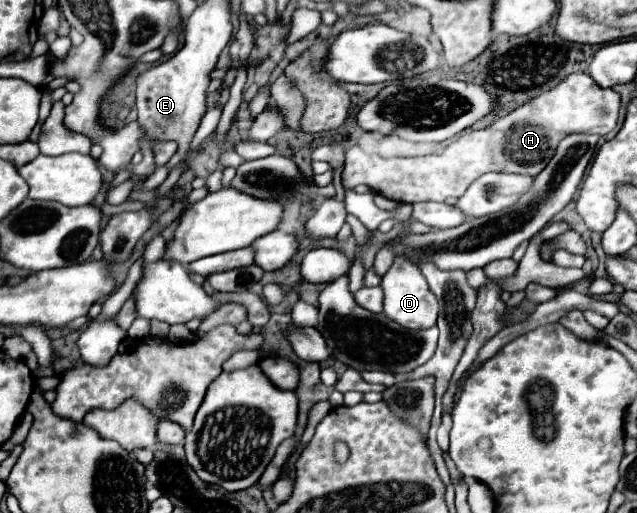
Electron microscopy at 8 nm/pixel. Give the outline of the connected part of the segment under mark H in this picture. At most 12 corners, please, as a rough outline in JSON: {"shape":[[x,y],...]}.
{"shape":[[576,72],[442,154],[346,150],[344,188],[460,198],[486,172],[536,176],[572,132],[606,136],[620,94]]}

